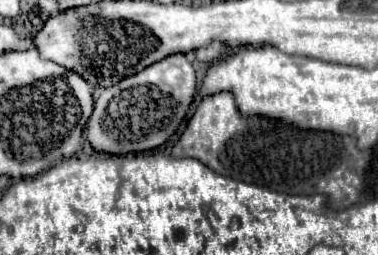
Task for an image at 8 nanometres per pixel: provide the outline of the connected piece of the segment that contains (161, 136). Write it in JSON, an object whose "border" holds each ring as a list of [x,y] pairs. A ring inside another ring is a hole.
{"border":[[[184,54],[166,56],[138,74],[102,90],[88,120],[88,140],[94,150],[108,154],[142,152],[164,144],[184,120],[196,94],[196,74]]]}

